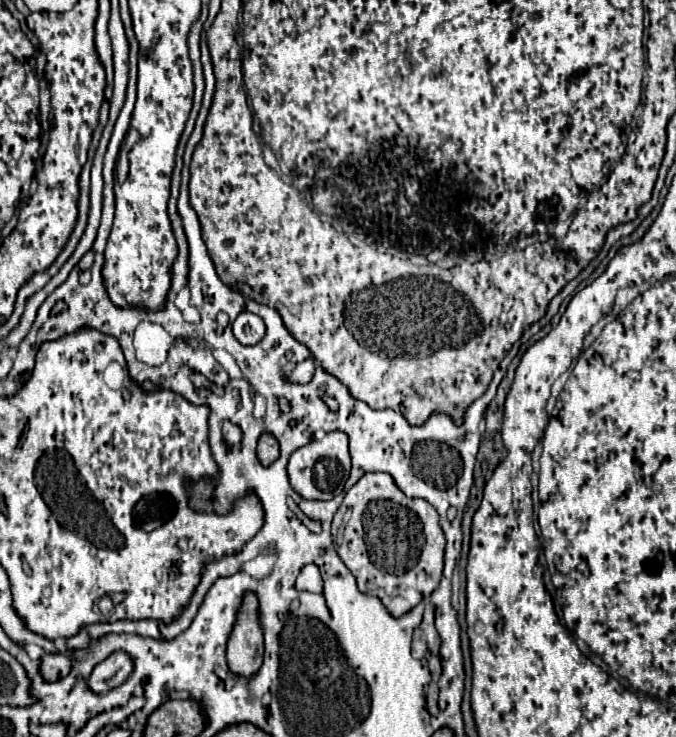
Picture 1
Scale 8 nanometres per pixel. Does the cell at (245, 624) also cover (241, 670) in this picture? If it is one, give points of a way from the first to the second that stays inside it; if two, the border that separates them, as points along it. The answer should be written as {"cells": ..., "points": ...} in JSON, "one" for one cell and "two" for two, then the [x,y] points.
{"cells":"one","points":[[240,647]]}

